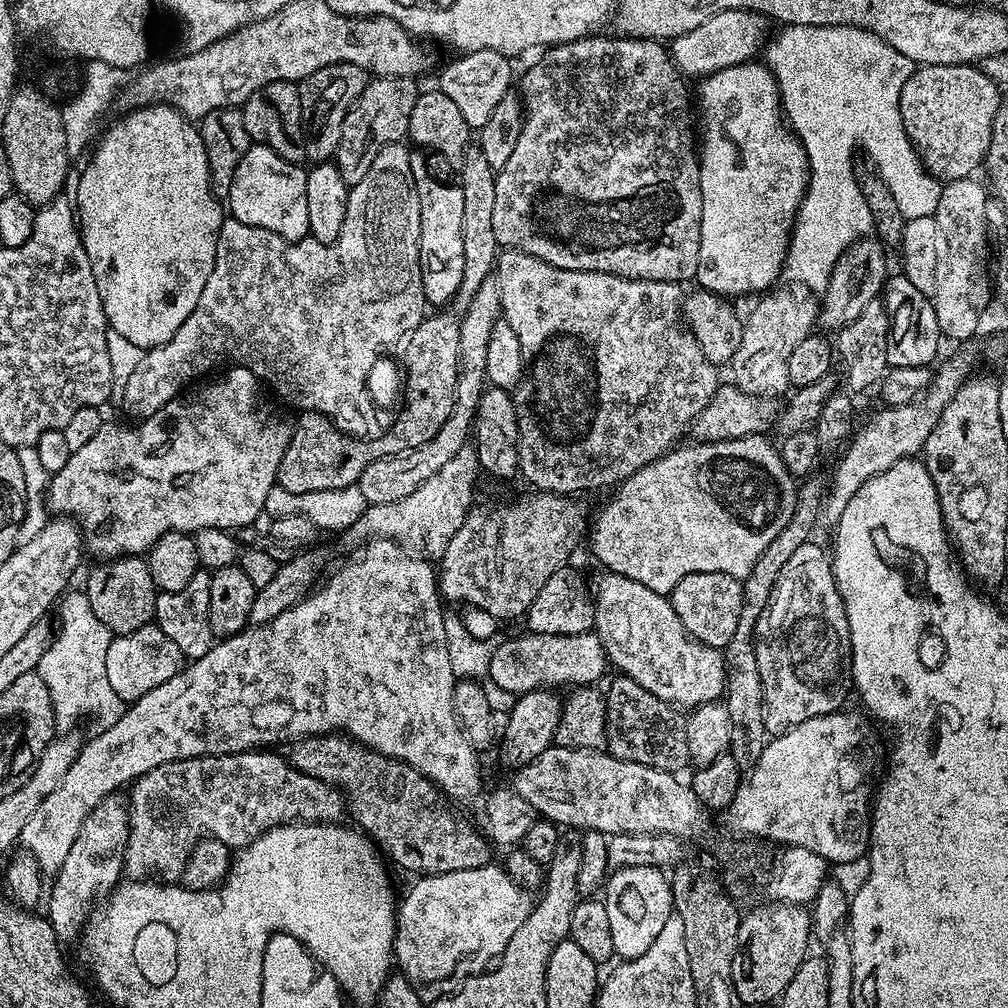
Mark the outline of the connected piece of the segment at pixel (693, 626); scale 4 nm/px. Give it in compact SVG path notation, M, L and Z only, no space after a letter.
M699 572L686 574L670 594L674 614L686 626L686 630L696 640L708 644L711 648L723 650L734 637L738 627L738 618L742 611L743 583L730 574L717 572Z

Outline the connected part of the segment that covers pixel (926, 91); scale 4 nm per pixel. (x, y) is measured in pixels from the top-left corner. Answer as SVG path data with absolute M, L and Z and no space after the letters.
M925 64L917 67L912 76L902 86L900 113L902 126L910 138L925 170L941 182L954 179L966 179L973 175L975 168L983 165L984 155L988 152L994 118L998 114L998 106L1002 92L994 81L978 66L971 64L951 64L950 66L934 66Z

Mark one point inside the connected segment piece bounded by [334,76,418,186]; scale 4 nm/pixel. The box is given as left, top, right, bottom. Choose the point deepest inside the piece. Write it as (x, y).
(381, 114)

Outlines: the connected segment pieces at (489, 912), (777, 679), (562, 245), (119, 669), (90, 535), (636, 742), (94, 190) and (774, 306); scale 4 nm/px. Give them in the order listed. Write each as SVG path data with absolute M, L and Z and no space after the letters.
M493 862L486 866L478 866L478 870L454 870L450 874L438 874L437 876L421 876L415 881L417 884L409 890L398 904L398 911L396 913L396 947L394 949L394 964L398 969L399 975L406 977L414 986L414 990L418 994L418 998L422 998L426 1002L433 1002L440 997L446 996L448 993L455 992L457 988L468 977L472 977L477 973L485 971L487 963L494 955L502 956L503 951L506 950L506 944L513 937L514 933L518 931L522 922L526 921L528 915L534 905L533 897L530 898L529 889L523 888L515 884L504 871L499 863Z
M807 542L787 559L774 583L769 604L757 620L755 646L764 695L765 730L769 737L780 736L798 726L798 722L806 722L806 718L818 718L845 707L844 699L853 691L850 626L832 573L832 561L825 549L823 552L814 542Z
M589 34L568 44L549 47L541 60L534 61L525 70L521 80L519 77L518 92L524 101L522 134L518 134L518 142L506 166L496 172L494 238L497 245L525 252L562 270L613 272L615 276L629 276L631 280L691 281L698 270L698 250L702 238L702 186L698 144L692 141L694 104L688 101L685 77L672 61L671 51L661 41L629 38L623 34L600 35Z
M153 622L125 636L113 635L110 650L106 650L106 678L110 678L110 687L120 700L131 702L142 698L142 694L150 694L154 686L162 686L166 678L174 678L185 663L182 650Z
M232 366L221 372L224 373L217 380L212 380L209 384L202 385L201 388L193 387L191 390L175 396L170 402L166 402L166 406L162 406L162 410L158 410L158 414L154 414L150 418L139 422L124 422L128 424L105 422L98 430L98 434L94 434L94 438L90 438L90 442L86 442L86 446L68 452L66 456L68 461L57 472L55 469L51 473L46 493L49 513L71 514L80 526L87 551L89 548L94 555L100 556L96 558L139 556L147 553L148 549L154 546L154 542L158 542L158 538L162 538L162 534L167 532L194 534L200 528L235 530L255 525L256 519L262 516L266 494L270 494L270 490L277 487L278 466L282 462L282 454L286 454L286 446L292 437L293 421L287 420L278 409L272 408L271 402L268 401L269 393L265 391L261 381L257 380L256 375L249 368Z
M617 675L616 688L607 689L606 699L606 745L607 751L619 760L638 762L642 766L654 766L663 772L679 773L680 768L689 767L690 761L686 750L686 716L677 705L667 704L662 698L650 694L650 690L642 690L638 682L630 677Z
M146 104L133 107L128 110L121 120L116 120L104 132L104 137L95 145L96 153L92 156L92 164L84 168L80 181L76 184L76 196L74 195L74 208L78 213L78 227L80 236L84 240L84 249L90 258L90 266L94 270L94 282L98 286L98 294L102 298L104 316L108 320L111 331L122 334L134 346L143 348L157 348L174 334L178 334L178 326L190 318L194 306L198 306L198 298L202 298L202 290L206 287L206 278L210 278L210 270L214 270L214 258L218 246L218 234L222 222L226 218L225 209L221 201L212 192L210 182L210 166L206 162L206 146L200 137L199 127L188 117L181 114L171 104Z
M784 287L788 288L782 288L778 292L777 290L769 291L757 299L761 300L753 306L752 313L746 316L742 330L742 342L738 342L738 350L730 361L733 376L731 379L736 387L751 396L776 398L779 397L779 392L789 391L790 354L794 354L798 342L813 335L818 324L817 297L807 288Z

